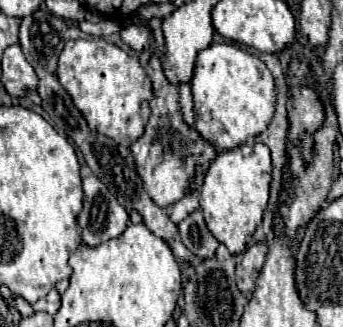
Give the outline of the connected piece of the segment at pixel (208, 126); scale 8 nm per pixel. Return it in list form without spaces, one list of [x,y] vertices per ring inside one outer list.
[[[211,44],[199,52],[191,80],[191,94],[197,132],[223,150],[231,150],[247,138],[261,134],[275,112],[271,72],[257,56],[233,44]]]

